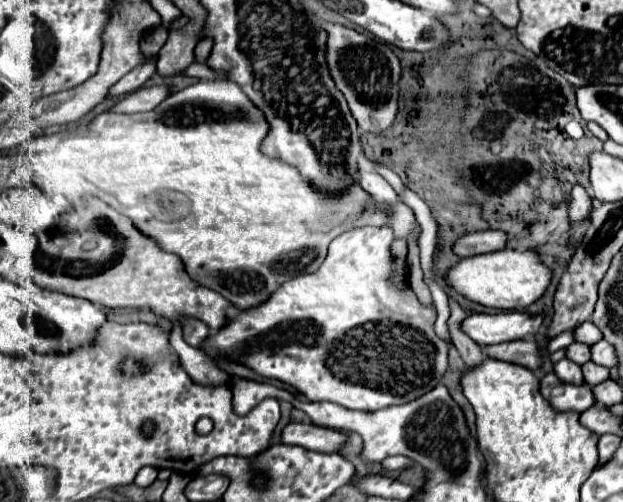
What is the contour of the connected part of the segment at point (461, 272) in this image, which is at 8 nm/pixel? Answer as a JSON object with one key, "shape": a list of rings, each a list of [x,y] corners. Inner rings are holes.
{"shape":[[[494,251],[492,255],[478,255],[478,257],[466,257],[458,261],[450,273],[448,283],[456,293],[462,293],[464,297],[494,309],[524,309],[538,301],[550,287],[552,281],[552,269],[540,259],[536,251]]]}

